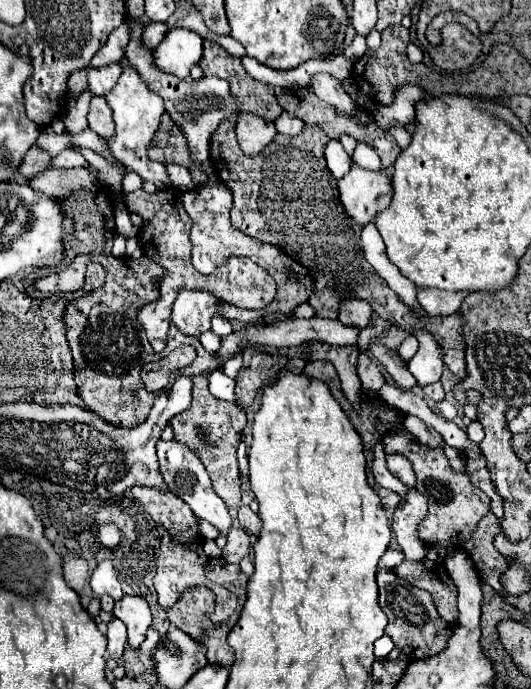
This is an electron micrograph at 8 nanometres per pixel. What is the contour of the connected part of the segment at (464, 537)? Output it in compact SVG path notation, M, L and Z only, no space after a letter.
M389 434L387 438L383 438L383 442L391 444L393 452L401 452L403 456L407 456L417 476L415 488L423 492L423 496L429 502L427 516L417 526L419 538L423 542L441 542L443 546L455 544L457 548L461 548L463 542L467 542L469 536L475 532L479 520L490 511L491 499L477 486L471 484L465 472L455 472L449 466L449 460L443 448L431 448L425 444L417 444L417 442L407 440L405 436L395 436L395 434Z

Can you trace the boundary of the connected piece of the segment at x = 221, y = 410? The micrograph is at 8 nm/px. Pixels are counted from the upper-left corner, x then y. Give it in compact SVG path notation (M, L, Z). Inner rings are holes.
M205 374L193 376L193 402L187 410L183 410L179 416L173 416L173 430L175 440L187 444L205 464L209 478L213 482L215 492L219 498L227 504L227 508L237 508L241 502L241 478L239 478L239 462L237 462L237 444L239 444L239 432L245 428L245 410L239 408L235 402L225 402L209 392L209 382Z

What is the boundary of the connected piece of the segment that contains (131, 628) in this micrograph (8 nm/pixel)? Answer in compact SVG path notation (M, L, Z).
M123 596L115 602L113 614L125 622L129 634L129 646L139 648L145 640L145 632L151 626L151 610L141 596Z

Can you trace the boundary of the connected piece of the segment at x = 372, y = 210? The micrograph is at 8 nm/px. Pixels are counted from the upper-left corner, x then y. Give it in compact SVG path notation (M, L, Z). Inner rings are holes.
M351 166L349 174L337 180L339 200L345 212L361 226L367 226L391 202L391 180L385 172L369 172Z

